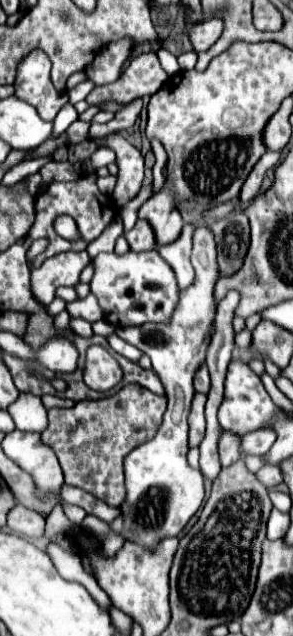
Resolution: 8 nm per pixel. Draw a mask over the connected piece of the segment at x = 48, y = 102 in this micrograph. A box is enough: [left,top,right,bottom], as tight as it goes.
[16,51,68,121]

